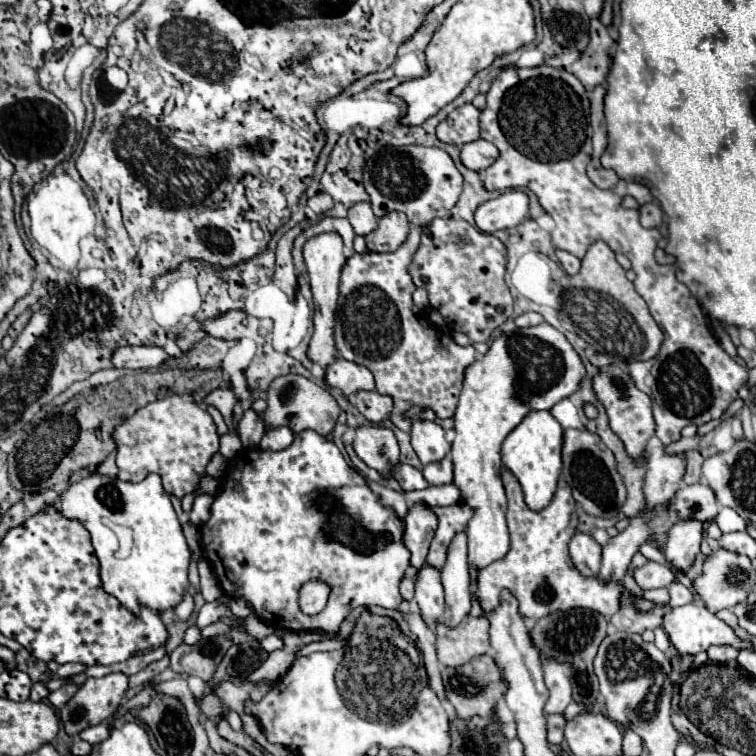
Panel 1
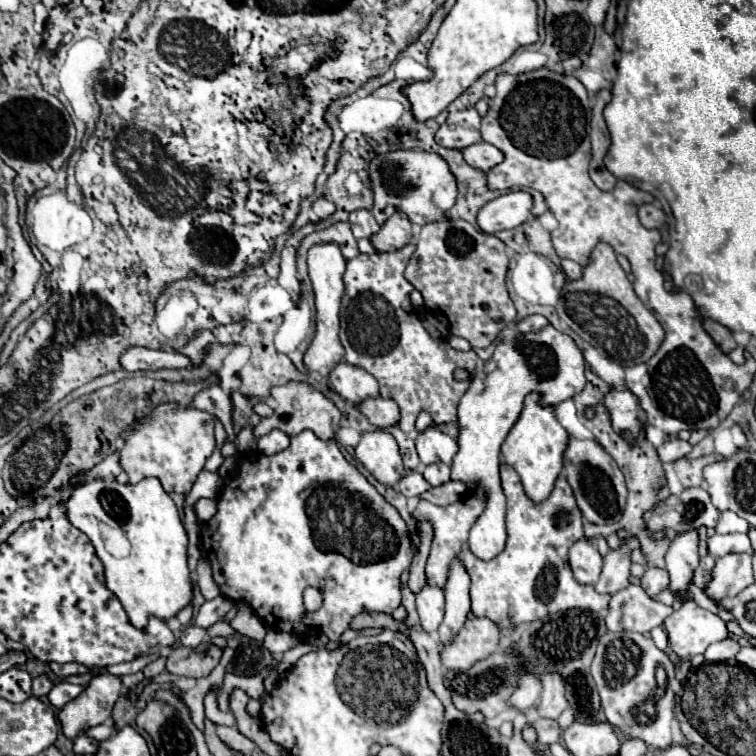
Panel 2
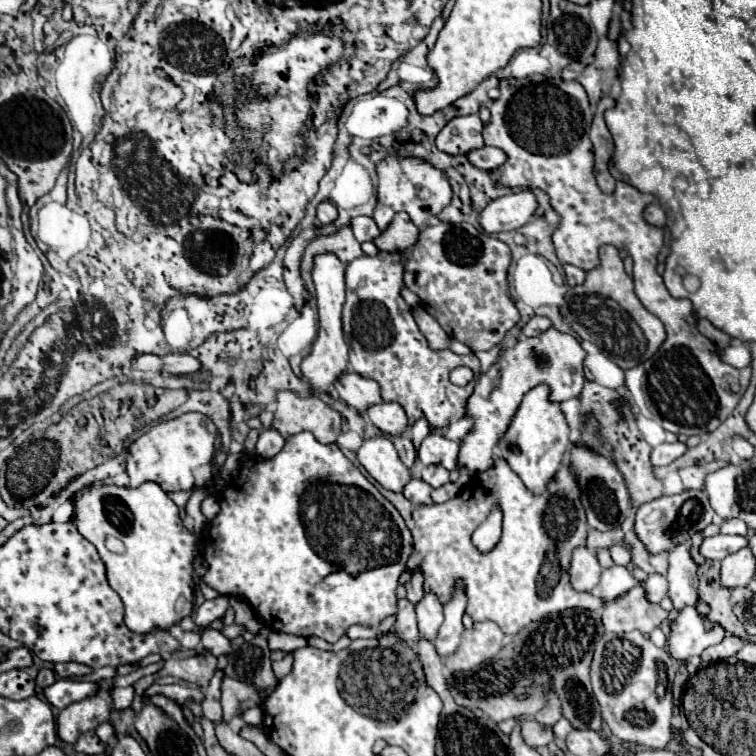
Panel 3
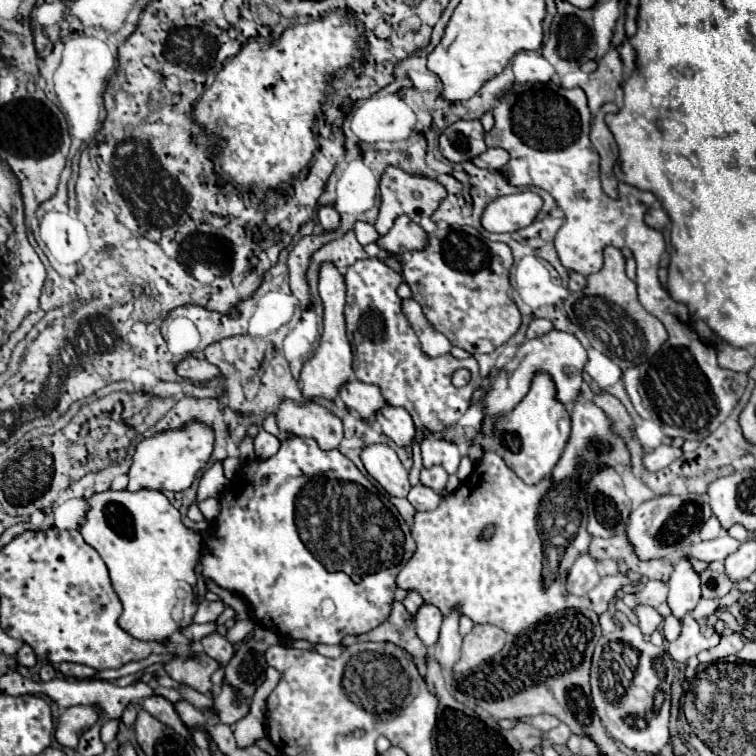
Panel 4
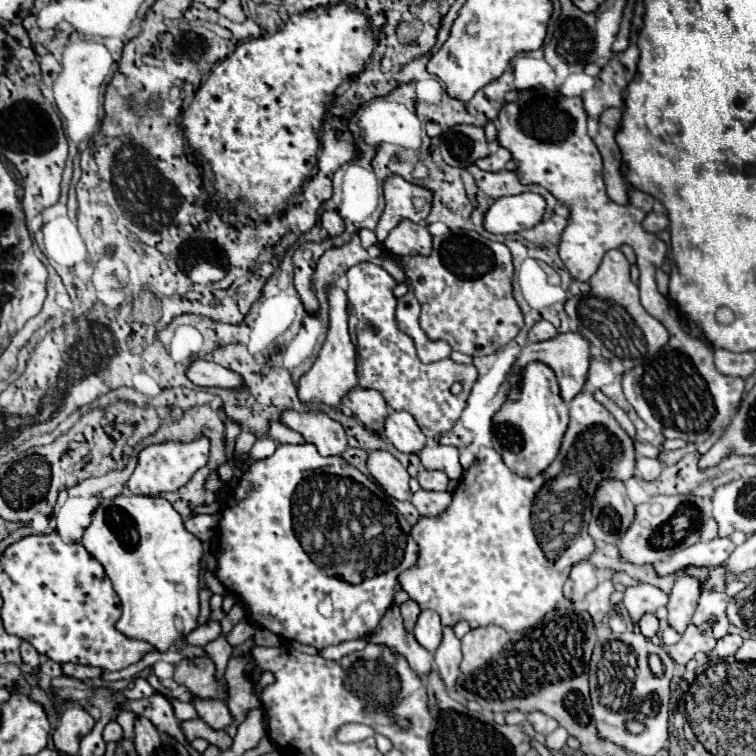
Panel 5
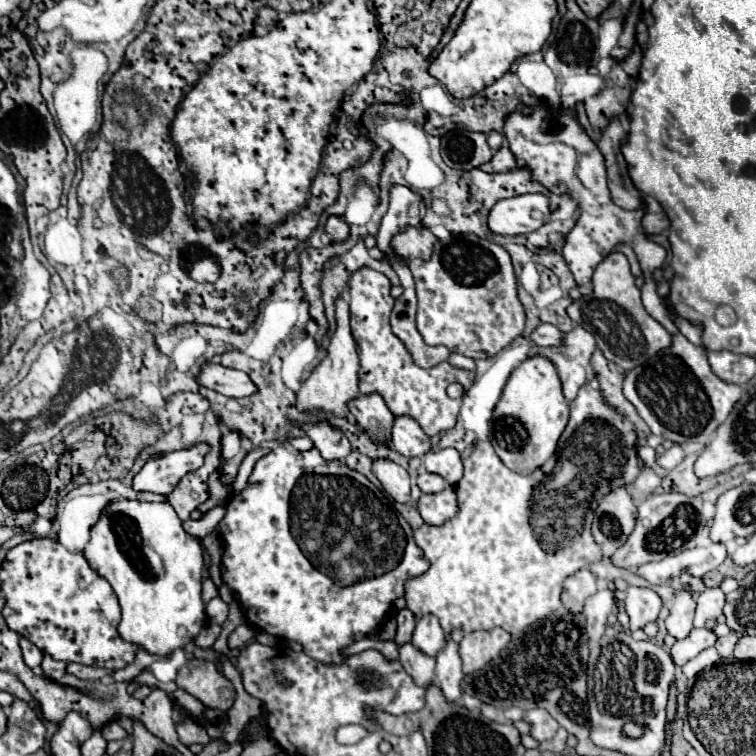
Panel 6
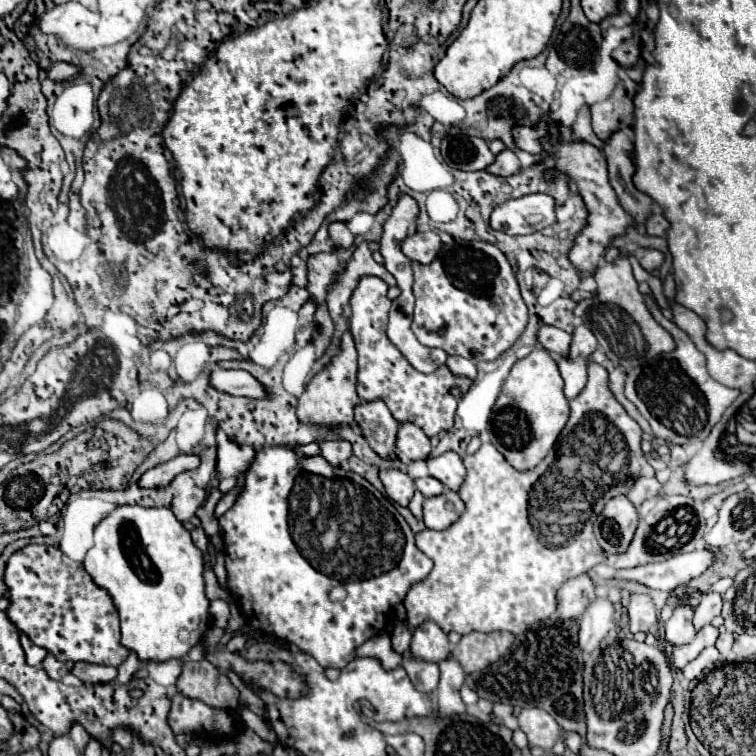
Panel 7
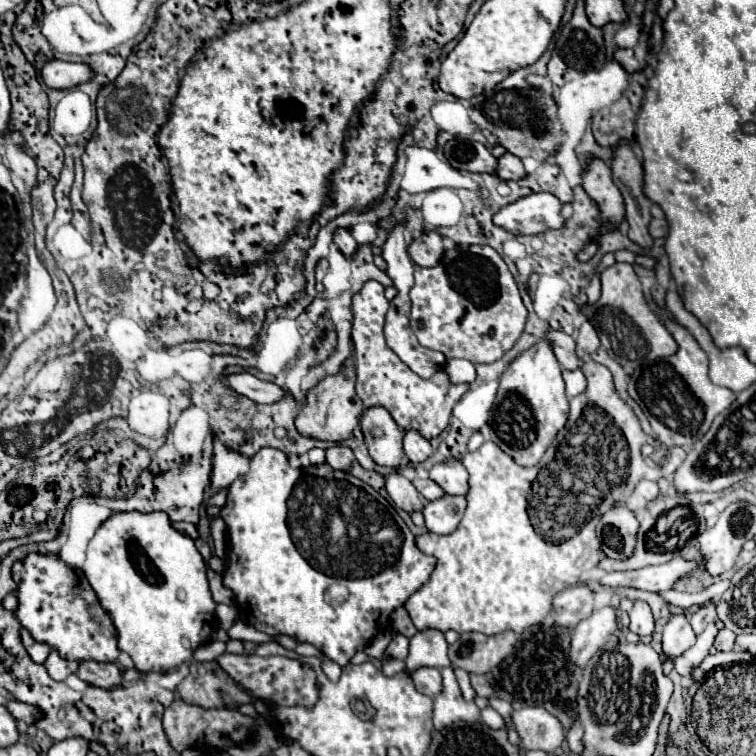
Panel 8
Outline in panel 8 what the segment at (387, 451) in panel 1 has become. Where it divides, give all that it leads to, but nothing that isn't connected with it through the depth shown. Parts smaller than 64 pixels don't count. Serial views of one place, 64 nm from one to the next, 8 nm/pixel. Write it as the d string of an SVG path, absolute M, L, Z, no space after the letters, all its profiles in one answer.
M392 472L386 476L386 492L392 498L392 502L406 512L414 512L414 510L422 512L424 508L422 496L414 488L414 484L406 480L400 472Z

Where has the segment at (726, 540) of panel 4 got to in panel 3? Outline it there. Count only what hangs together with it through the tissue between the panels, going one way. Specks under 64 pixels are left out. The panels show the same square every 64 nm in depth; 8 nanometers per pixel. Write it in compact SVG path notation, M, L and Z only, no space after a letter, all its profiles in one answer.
M718 534L714 538L704 538L704 542L700 544L700 554L706 560L722 560L724 556L738 552L744 546L748 546L748 540L744 536Z

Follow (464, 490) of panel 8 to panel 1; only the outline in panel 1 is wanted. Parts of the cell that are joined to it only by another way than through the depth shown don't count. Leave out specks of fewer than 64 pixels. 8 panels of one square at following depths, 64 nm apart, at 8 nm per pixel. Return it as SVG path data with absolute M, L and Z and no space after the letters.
M416 420L410 436L412 446L424 466L430 462L440 462L450 450L450 442L444 436L444 428L438 422Z

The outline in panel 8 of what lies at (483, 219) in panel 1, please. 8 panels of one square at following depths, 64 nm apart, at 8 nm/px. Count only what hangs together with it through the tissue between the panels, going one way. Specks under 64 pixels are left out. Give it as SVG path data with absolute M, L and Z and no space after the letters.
M550 192L524 196L524 200L516 200L516 204L508 204L494 214L494 224L514 236L562 228L564 222L562 202Z

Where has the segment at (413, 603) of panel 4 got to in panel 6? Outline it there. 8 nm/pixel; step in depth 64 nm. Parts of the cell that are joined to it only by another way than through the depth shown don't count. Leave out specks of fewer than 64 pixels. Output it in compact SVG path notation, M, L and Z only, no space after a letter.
M404 608L402 612L398 612L396 620L398 620L398 630L396 630L396 638L394 638L394 642L396 642L396 646L402 646L402 644L410 642L416 620L414 620L412 612L408 612L408 608Z

